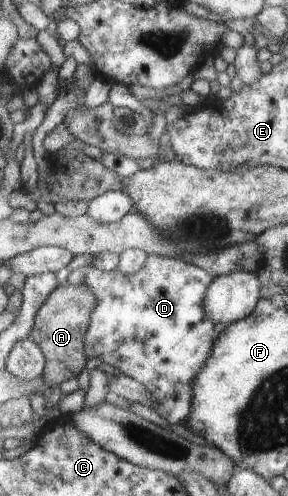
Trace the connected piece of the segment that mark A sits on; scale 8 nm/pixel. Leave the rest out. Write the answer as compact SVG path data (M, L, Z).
M63 283L51 293L47 302L37 311L30 338L41 346L41 350L44 350L47 364L41 378L48 389L77 378L85 370L89 357L84 338L91 326L91 318L93 318L93 310L97 308L97 302L99 302L97 295L89 286L83 283L72 286Z

